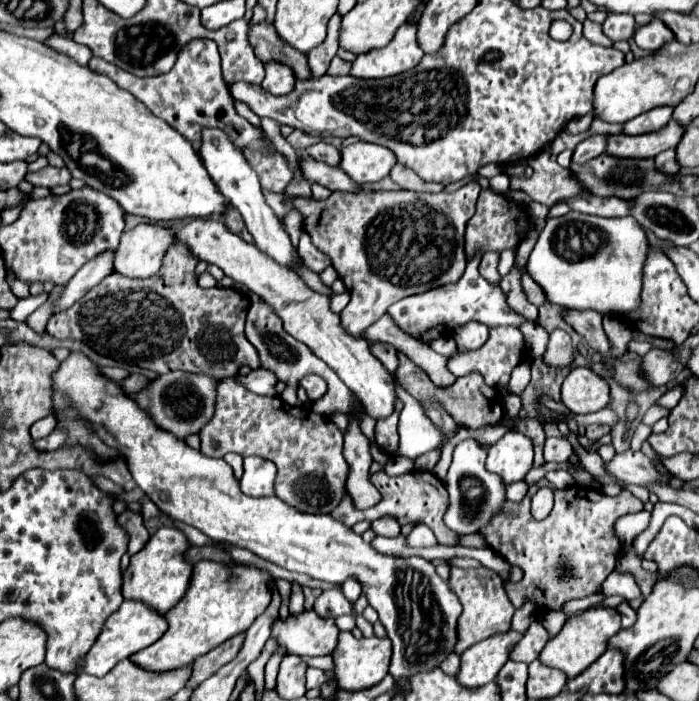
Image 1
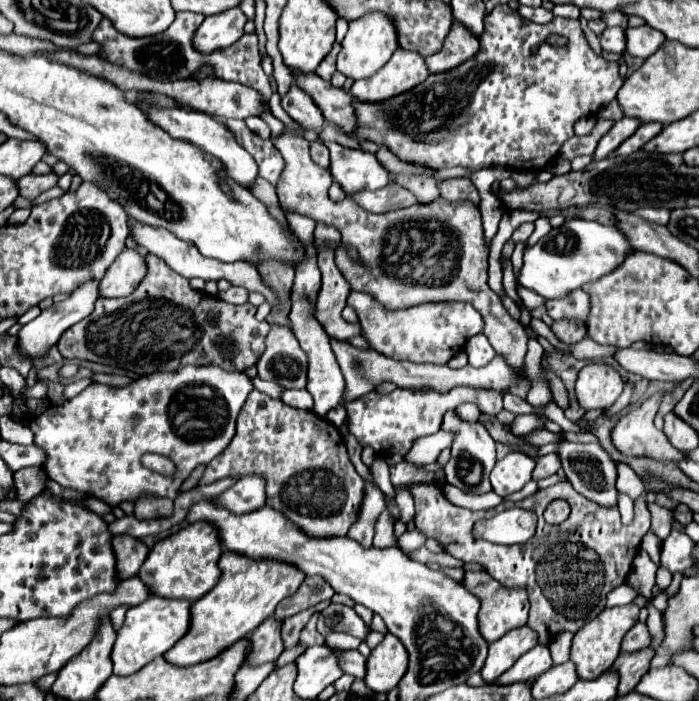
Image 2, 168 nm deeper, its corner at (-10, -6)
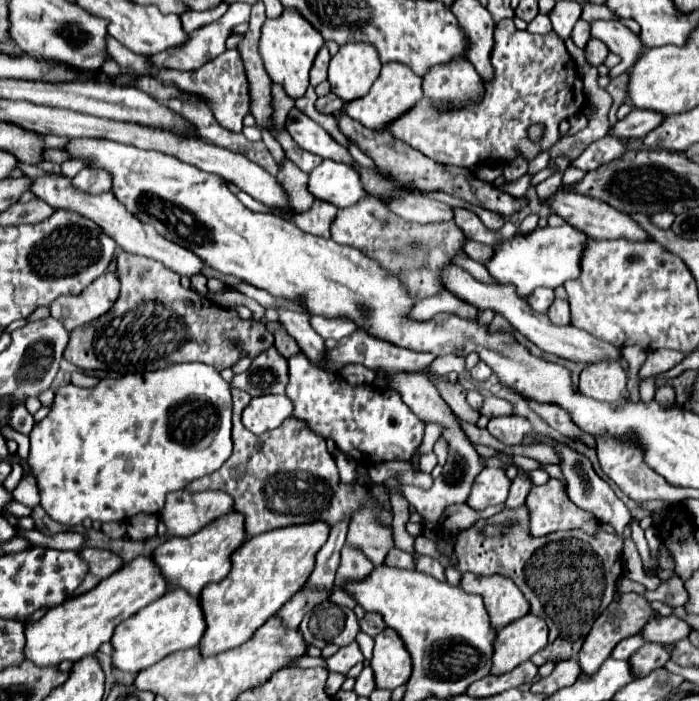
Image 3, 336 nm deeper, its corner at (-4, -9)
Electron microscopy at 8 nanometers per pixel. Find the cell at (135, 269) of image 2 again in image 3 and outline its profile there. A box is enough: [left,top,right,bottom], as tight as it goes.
[50,271,120,331]

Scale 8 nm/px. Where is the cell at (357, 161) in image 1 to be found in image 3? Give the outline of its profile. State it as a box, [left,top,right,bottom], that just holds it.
[308,159,366,207]

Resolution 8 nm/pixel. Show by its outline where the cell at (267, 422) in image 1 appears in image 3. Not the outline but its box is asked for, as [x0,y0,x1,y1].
[186,389,392,537]

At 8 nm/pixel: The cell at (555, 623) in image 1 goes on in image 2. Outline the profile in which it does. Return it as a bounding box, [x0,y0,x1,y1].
[550,632,573,664]

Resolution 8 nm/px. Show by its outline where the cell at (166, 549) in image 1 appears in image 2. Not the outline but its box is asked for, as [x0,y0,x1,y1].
[140,520,222,602]

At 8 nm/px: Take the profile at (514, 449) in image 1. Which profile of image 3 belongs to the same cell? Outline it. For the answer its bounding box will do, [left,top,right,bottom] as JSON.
[468,467,510,511]

